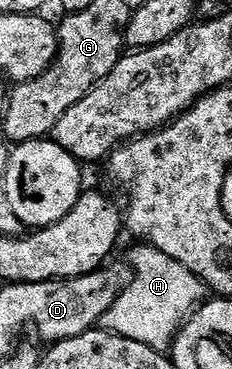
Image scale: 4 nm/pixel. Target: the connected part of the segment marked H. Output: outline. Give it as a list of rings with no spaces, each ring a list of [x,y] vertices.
[[[136,245],[132,251],[132,280],[126,283],[114,305],[100,318],[105,331],[138,341],[155,351],[167,352],[188,318],[209,298],[210,289],[186,265],[166,257],[157,247]]]

